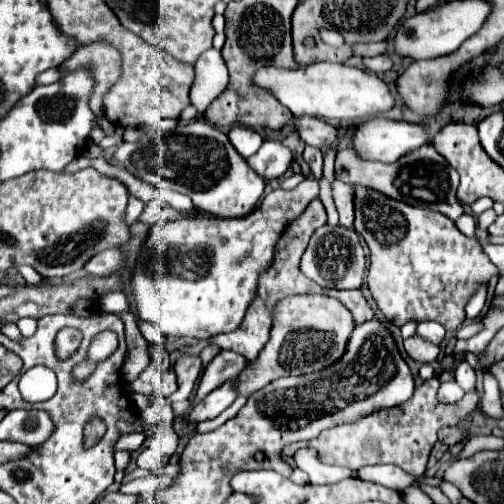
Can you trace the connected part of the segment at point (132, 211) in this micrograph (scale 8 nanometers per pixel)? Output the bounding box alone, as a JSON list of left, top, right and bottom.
[125,198,143,224]

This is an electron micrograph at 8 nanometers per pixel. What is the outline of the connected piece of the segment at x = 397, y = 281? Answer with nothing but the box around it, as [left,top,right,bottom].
[355,186,497,330]

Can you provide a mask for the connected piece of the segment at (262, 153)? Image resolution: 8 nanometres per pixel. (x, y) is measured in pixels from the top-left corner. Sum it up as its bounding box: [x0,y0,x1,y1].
[247,140,293,180]

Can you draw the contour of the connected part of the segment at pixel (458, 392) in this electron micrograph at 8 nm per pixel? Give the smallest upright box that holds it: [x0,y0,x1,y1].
[437,382,463,404]

